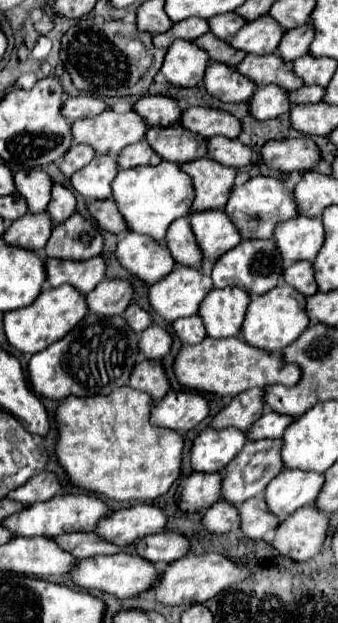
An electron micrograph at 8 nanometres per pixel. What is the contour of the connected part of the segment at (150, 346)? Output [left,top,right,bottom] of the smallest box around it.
[141,324,173,360]

